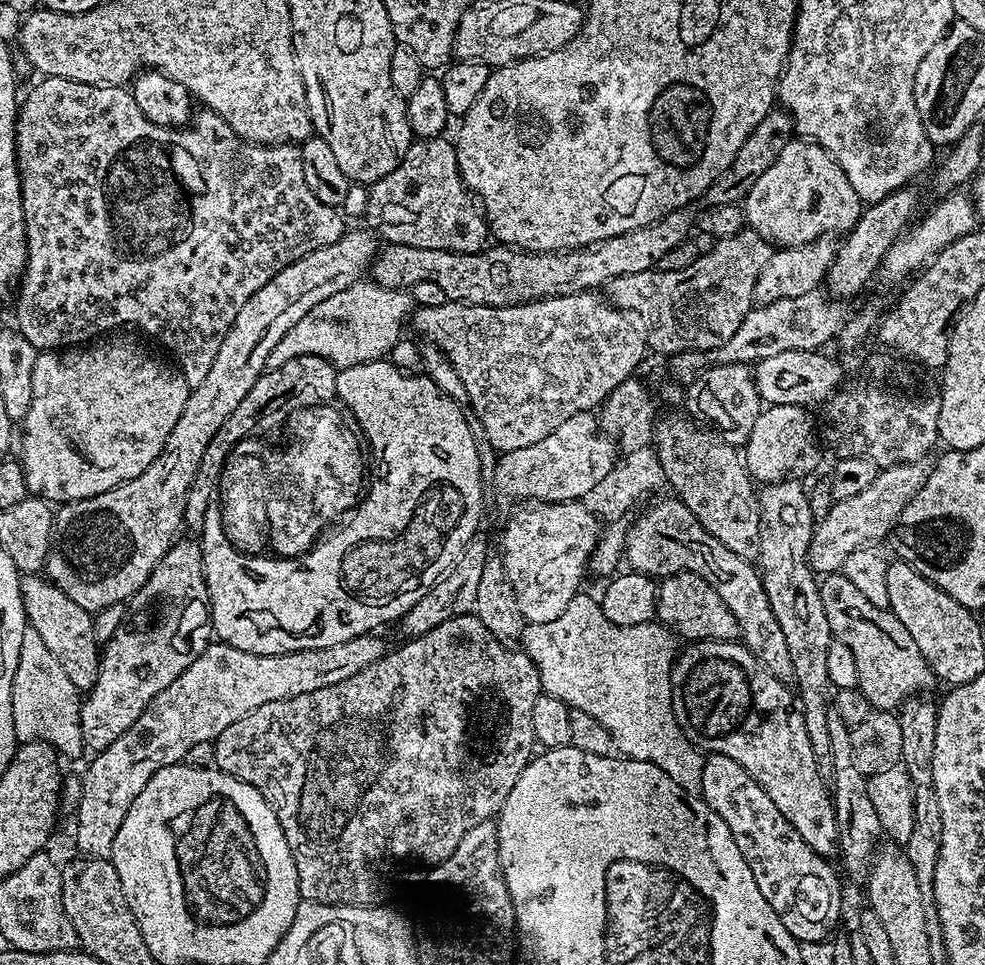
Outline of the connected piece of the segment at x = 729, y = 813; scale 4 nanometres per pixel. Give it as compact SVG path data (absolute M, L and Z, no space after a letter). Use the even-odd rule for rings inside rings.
M709 755L704 761L700 787L702 798L726 822L726 826L730 826L730 832L734 834L738 846L744 849L749 861L758 869L756 872L758 888L762 890L762 896L766 898L766 902L770 902L774 914L782 918L782 926L786 926L786 930L790 930L790 934L800 944L828 940L837 931L836 923L840 920L839 874L828 865L831 863L825 857L810 850L810 846L802 842L802 834L798 834L798 830L790 826L782 810L778 810L778 806L770 798L770 794L749 774L747 769L732 756L715 755L712 757Z

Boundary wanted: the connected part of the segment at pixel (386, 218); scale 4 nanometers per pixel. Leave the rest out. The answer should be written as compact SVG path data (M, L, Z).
M446 138L413 141L398 167L373 183L364 206L365 227L383 243L408 245L434 250L474 254L487 245L489 239L487 221L479 212L473 197L465 189L457 168L455 145Z

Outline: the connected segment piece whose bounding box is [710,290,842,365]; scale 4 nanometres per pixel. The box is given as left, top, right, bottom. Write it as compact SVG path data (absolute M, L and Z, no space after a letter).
M815 290L799 295L798 298L782 298L778 302L761 305L749 310L740 328L711 349L713 365L735 364L737 362L753 363L761 357L769 357L782 350L802 349L817 351L824 344L839 335L841 317L836 317L837 305L832 303L821 291Z

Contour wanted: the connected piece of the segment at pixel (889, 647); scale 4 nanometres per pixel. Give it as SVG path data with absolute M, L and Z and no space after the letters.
M860 632L844 640L853 651L858 662L859 690L876 710L896 710L905 700L922 688L934 684L932 669L929 668L918 650L918 642L910 634L889 636L882 632Z

